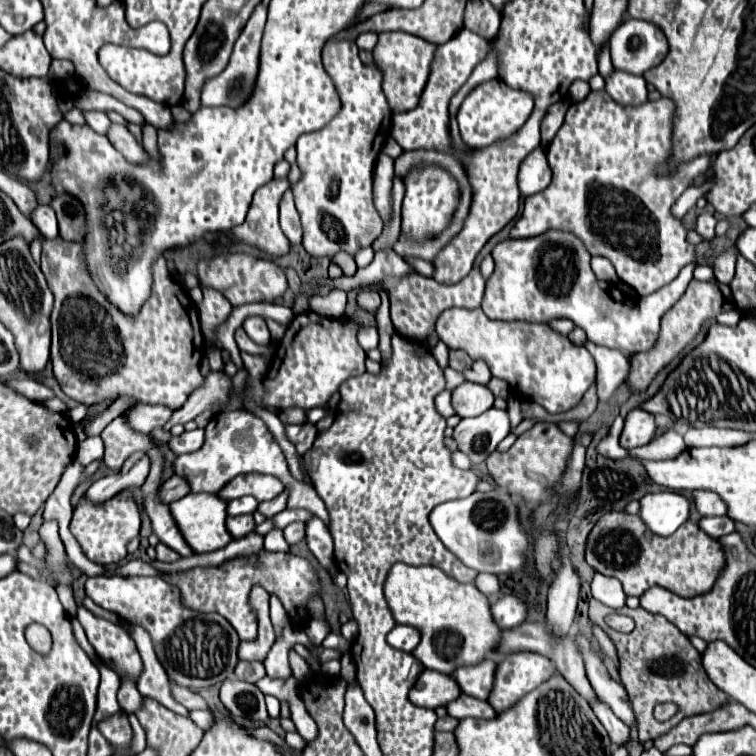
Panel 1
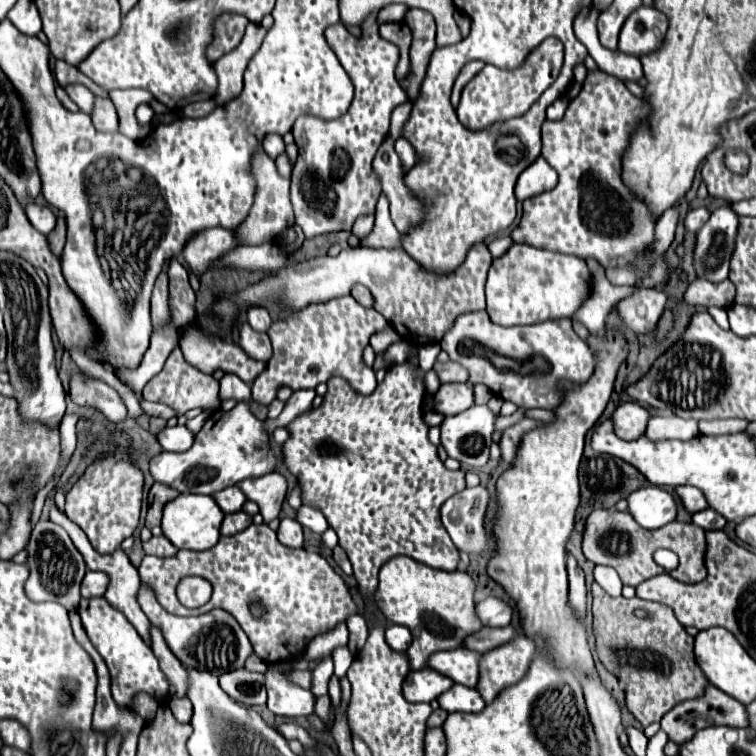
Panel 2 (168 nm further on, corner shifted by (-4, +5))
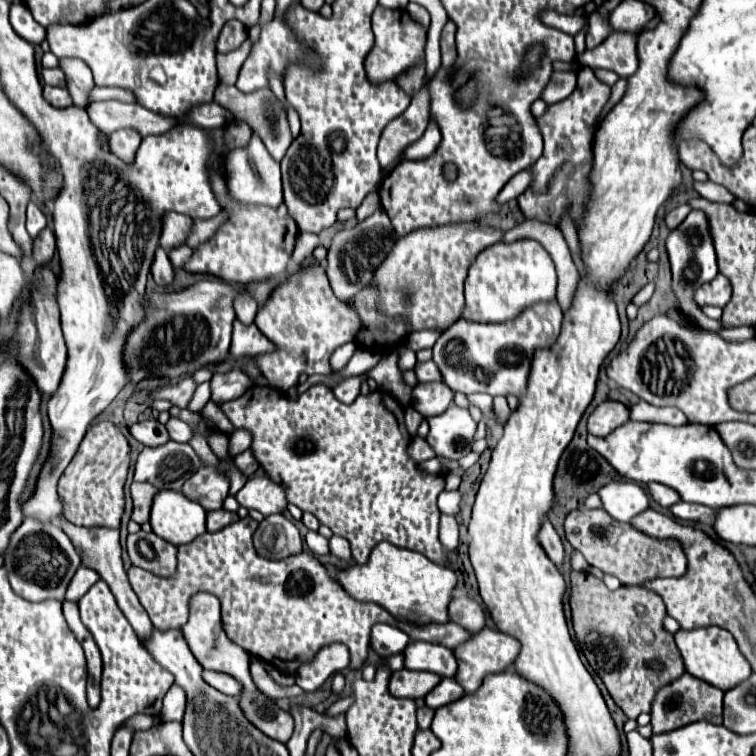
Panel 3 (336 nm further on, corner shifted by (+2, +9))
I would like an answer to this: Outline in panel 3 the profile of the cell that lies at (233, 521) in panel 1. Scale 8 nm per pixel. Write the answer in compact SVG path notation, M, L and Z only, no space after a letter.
M218 509L218 511L208 511L208 517L206 517L206 527L208 531L216 533L224 527L228 527L232 521L236 521L236 513L230 513L226 509Z

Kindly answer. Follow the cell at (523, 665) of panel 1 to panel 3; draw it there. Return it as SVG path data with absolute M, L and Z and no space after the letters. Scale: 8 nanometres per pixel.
M486 627L482 631L474 633L464 645L456 647L454 655L458 659L458 673L454 679L464 687L466 693L474 693L480 689L486 675L506 671L514 663L518 653L520 653L520 641L516 641L512 635L506 635L502 631L494 631L494 629Z

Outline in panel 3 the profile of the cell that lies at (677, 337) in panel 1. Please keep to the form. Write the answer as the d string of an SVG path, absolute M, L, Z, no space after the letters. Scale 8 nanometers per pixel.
M718 275L714 281L704 283L704 285L700 285L696 289L694 301L700 307L702 305L718 305L718 307L724 307L730 301L730 293L732 293L730 281L724 275Z

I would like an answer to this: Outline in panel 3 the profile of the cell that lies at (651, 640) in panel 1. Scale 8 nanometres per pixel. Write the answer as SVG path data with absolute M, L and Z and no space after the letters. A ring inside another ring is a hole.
M572 571L570 607L582 653L590 667L602 677L616 705L630 719L636 719L640 713L650 713L656 693L686 673L674 635L662 625L668 613L660 595L642 587L620 587L618 591L610 591L594 575ZM638 603L646 607L646 615L634 611L634 605Z

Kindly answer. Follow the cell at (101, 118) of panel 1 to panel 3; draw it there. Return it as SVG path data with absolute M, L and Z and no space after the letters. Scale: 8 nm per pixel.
M42 69L42 79L46 85L66 87L66 77L64 77L62 69Z

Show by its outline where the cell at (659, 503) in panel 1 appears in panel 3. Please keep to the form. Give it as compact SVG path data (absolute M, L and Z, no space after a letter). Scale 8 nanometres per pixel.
M612 481L598 491L602 507L618 521L632 521L650 507L650 495L634 481Z

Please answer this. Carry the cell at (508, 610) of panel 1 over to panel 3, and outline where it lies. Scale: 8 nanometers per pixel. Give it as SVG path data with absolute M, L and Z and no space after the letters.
M458 597L458 599L452 599L450 607L450 619L458 625L462 625L464 629L468 631L480 631L486 627L486 611L484 607L470 599L470 597Z

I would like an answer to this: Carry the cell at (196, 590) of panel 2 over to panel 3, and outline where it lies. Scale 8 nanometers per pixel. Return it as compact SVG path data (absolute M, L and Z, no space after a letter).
M138 531L136 535L128 535L128 555L132 559L132 565L142 567L152 571L154 575L160 577L170 577L176 573L176 547L164 539L160 539L154 533L146 533L146 531Z

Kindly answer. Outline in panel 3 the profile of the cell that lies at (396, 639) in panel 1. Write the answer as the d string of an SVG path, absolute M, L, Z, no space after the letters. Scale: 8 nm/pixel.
M378 623L372 627L370 633L370 643L372 649L380 655L380 657L390 657L396 653L402 653L406 649L406 645L410 643L408 633L404 633L400 627L396 625L388 625L388 623Z

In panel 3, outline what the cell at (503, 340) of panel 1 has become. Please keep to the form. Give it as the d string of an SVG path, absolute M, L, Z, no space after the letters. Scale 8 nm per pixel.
M556 301L532 305L506 323L478 323L462 317L438 337L434 345L434 363L452 391L522 397L526 393L534 351L556 343L562 319L564 313Z

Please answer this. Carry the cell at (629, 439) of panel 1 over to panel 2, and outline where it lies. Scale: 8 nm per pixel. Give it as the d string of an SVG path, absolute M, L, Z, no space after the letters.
M636 401L620 403L616 407L616 411L612 413L614 433L624 441L632 441L634 437L640 437L646 431L648 417L650 417L650 413Z

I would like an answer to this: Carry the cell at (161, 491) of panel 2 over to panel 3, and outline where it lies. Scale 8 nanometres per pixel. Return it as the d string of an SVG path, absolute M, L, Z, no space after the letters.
M132 483L130 491L132 491L132 499L134 499L132 519L140 525L148 523L150 507L152 507L152 501L154 501L158 489L154 485L148 485L148 483Z

